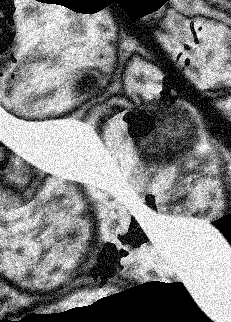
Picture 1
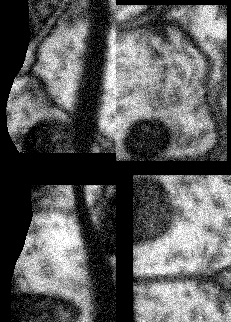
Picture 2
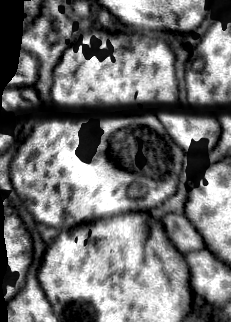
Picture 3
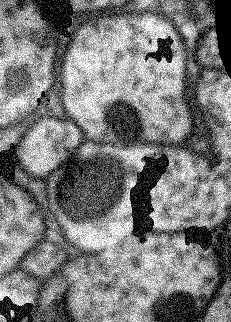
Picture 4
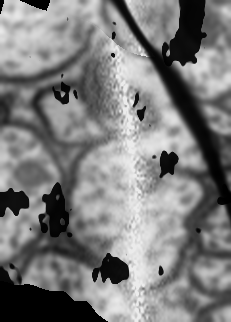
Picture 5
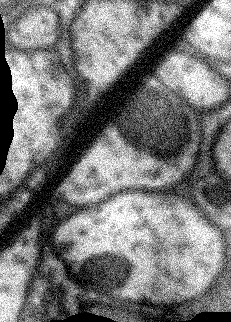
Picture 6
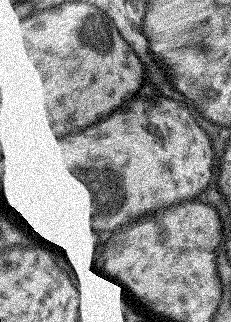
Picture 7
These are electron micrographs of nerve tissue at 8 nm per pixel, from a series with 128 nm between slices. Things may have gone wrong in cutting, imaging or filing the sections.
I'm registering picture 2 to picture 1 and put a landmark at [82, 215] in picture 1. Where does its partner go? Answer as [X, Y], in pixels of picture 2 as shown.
[194, 285]

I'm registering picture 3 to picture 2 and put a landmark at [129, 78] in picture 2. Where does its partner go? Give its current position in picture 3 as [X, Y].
[122, 79]

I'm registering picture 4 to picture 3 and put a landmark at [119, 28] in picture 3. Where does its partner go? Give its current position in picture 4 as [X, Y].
[131, 7]

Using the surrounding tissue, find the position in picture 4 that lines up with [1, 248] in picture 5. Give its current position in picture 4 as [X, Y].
[10, 3]

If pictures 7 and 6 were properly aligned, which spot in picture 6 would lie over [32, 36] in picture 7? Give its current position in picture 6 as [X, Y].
[172, 284]

